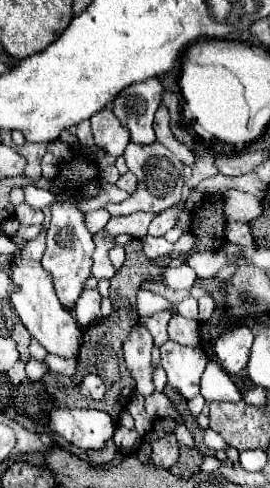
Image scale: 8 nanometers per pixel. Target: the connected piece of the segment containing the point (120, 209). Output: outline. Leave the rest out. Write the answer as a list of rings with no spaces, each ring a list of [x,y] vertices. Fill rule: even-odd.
[[[129,143],[123,153],[127,167],[137,175],[137,191],[123,203],[107,203],[105,211],[109,211],[111,217],[121,217],[121,215],[131,215],[135,211],[151,211],[151,213],[161,213],[169,207],[173,207],[183,189],[183,163],[161,143],[151,143],[151,145],[137,145]]]

